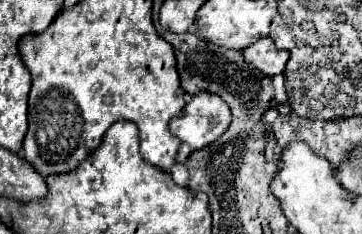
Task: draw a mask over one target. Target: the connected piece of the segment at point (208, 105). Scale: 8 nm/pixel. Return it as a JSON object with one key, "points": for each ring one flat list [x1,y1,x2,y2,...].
{"points":[[200,91,192,95,180,117,170,121,170,131,192,149,202,149,228,129,230,119,230,107,220,95]]}

